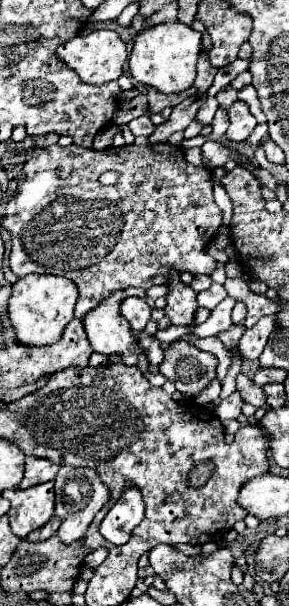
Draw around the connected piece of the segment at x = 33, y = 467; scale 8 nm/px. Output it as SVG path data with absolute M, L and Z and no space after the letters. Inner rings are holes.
M31 456L25 458L25 476L19 484L19 490L25 490L25 488L43 484L43 482L55 480L57 468L59 468L57 464L45 460L45 458L31 458Z

